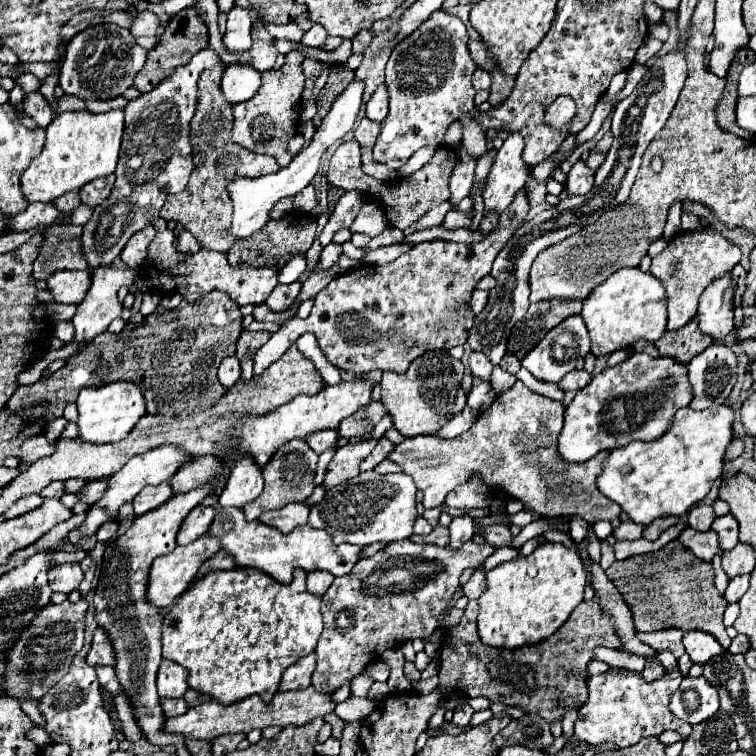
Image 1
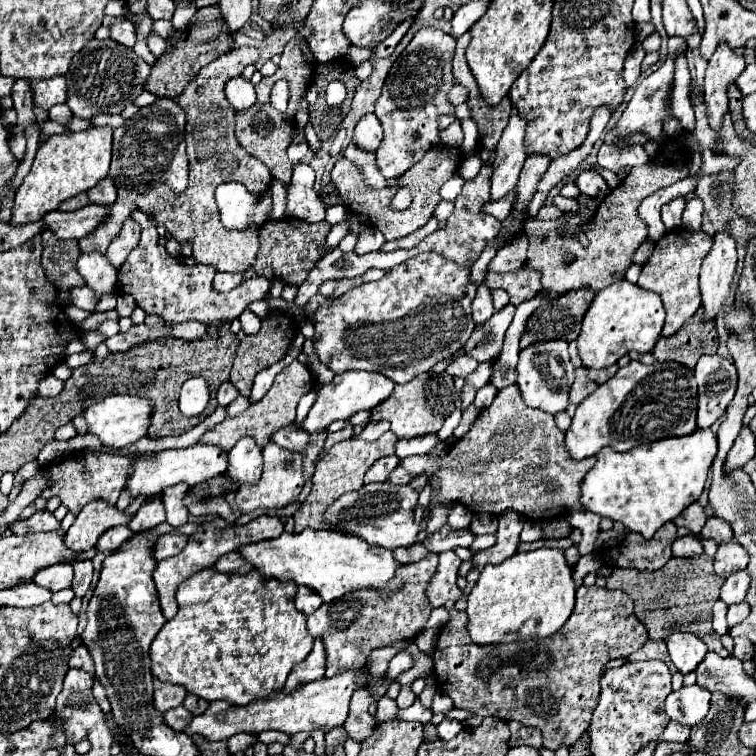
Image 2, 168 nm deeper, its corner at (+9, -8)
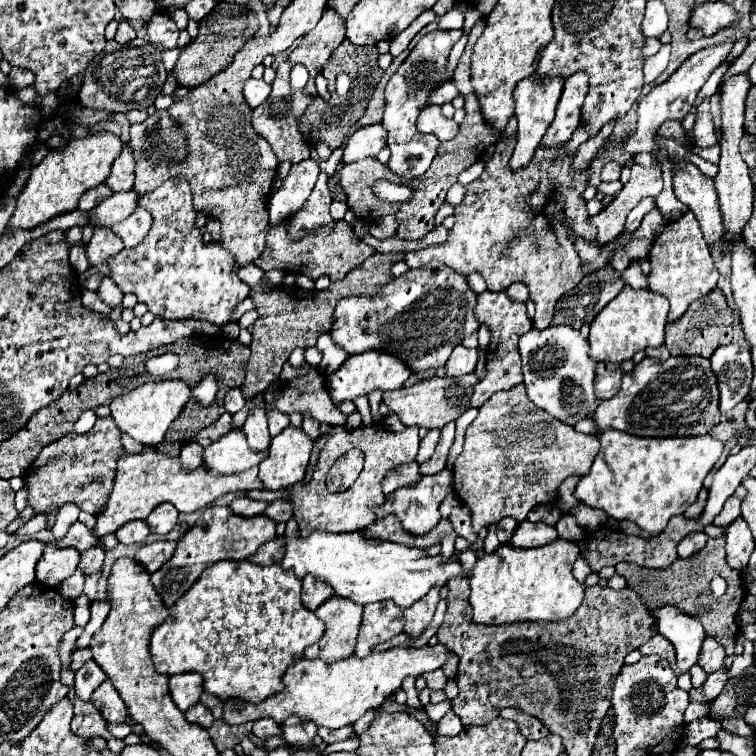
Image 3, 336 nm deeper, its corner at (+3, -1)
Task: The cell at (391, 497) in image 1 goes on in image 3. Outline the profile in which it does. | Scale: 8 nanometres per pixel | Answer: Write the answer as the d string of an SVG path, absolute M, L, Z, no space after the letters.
M445 466L439 474L433 476L421 476L419 482L411 484L411 486L403 486L399 488L395 494L385 496L383 504L375 504L373 512L375 512L375 520L383 520L387 514L395 514L397 520L403 524L403 528L407 532L411 532L413 536L423 536L427 534L439 520L439 504L441 500L453 490L453 472L449 466Z

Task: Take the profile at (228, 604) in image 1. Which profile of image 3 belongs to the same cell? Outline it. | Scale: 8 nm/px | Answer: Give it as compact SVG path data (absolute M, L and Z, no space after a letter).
M249 560L219 562L207 566L203 576L177 600L169 618L151 636L151 658L155 670L167 676L181 672L199 672L205 692L221 700L241 698L259 704L267 696L283 690L283 674L303 658L303 650L315 644L325 632L323 620L301 604L301 580L279 564L259 566Z

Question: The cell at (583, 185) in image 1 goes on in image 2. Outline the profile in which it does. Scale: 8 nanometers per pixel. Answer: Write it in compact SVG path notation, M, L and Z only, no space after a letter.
M589 169L589 171L583 171L577 179L577 187L581 189L583 195L589 195L589 197L605 197L609 193L609 185L605 183L605 179Z

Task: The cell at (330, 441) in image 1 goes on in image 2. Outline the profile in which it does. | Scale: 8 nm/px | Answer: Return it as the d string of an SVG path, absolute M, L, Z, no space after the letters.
M289 425L289 427L281 427L271 435L271 441L275 441L277 445L289 449L289 451L305 451L305 445L309 443L309 433L305 433L303 429Z

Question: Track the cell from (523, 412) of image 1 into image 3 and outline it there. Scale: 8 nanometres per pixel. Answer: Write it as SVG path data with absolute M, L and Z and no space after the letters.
M519 384L517 388L497 392L495 396L491 396L479 408L479 416L467 426L463 452L453 462L455 492L471 508L475 532L499 522L503 516L525 520L531 508L535 508L537 504L551 504L551 500L557 498L557 488L565 482L565 478L573 474L585 476L597 454L599 454L599 438L595 434L575 432L573 426L567 426L555 420L553 416L547 416L547 412L535 408L535 404L527 400L525 384Z

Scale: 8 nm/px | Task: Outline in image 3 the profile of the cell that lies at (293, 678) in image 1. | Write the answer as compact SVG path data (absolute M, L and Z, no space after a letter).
M333 594L325 604L315 610L315 614L327 624L323 638L305 650L307 660L321 658L323 662L331 664L335 660L343 660L353 654L355 640L359 634L363 606L351 600L343 600L341 596Z

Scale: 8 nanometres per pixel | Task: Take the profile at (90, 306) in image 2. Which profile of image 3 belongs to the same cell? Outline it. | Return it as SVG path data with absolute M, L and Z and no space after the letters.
M105 278L105 280L101 282L99 290L97 290L97 296L99 296L105 304L109 304L109 306L117 306L117 304L121 304L123 292L115 286L115 282L113 282L111 278Z

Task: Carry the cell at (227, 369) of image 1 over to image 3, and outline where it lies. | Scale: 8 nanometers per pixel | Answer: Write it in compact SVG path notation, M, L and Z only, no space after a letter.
M239 388L229 390L227 396L225 396L225 410L231 412L231 414L235 414L235 412L239 412L243 406L245 406L245 398L243 398L241 390L239 390Z

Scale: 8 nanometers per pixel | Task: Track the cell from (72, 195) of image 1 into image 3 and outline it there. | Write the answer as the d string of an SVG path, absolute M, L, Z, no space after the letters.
M99 184L97 188L87 190L87 192L79 198L79 206L77 206L77 210L89 212L91 208L95 208L95 204L99 204L99 200L103 200L103 198L109 196L109 194L111 194L111 190L109 190L105 184Z

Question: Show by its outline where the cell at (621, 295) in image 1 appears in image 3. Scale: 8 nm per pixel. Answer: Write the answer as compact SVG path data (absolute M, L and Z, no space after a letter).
M631 286L623 288L611 304L595 316L591 322L591 332L589 332L589 356L595 362L623 362L633 358L635 352L645 350L647 346L661 346L665 338L665 324L667 324L667 312L669 304L665 296L659 296L657 292L645 290L635 290Z

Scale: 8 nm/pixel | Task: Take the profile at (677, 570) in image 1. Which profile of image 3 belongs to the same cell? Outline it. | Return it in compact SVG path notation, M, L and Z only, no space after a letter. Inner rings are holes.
M707 540L705 548L699 550L695 556L689 558L677 558L671 566L661 568L661 570L653 570L653 568L641 568L637 564L627 564L621 562L615 566L617 574L623 576L627 580L627 586L633 588L641 602L645 604L645 608L649 612L655 612L655 608L663 608L663 604L671 604L681 608L683 612L687 612L689 616L695 616L697 620L701 620L707 636L715 638L727 654L733 654L735 648L735 636L739 632L739 624L737 624L737 612L739 612L739 604L745 596L745 590L741 586L741 574L733 568L727 566L725 562L725 540ZM715 576L723 576L727 580L727 600L715 600L711 590L709 590L709 582Z

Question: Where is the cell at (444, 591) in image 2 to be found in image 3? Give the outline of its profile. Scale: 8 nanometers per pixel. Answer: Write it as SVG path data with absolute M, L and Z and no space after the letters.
M439 586L431 588L413 606L405 608L405 628L403 628L403 632L411 634L411 636L419 636L427 628L427 624L431 622L431 616L435 612L437 602L439 602Z

